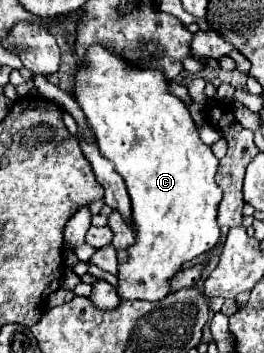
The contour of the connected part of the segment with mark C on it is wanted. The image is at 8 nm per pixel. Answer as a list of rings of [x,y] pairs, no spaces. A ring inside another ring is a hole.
[[[90,47],[86,61],[82,61],[78,67],[74,93],[96,135],[102,155],[110,159],[116,171],[122,175],[132,205],[136,241],[134,245],[116,253],[118,297],[160,301],[172,293],[170,281],[182,271],[184,263],[210,251],[218,243],[220,227],[216,223],[216,209],[222,201],[222,191],[214,181],[218,159],[214,157],[212,149],[200,141],[198,127],[194,125],[190,111],[168,91],[168,81],[158,71],[140,71],[136,67],[128,67],[128,63],[120,63],[120,59],[116,59],[116,55],[104,47]]]

